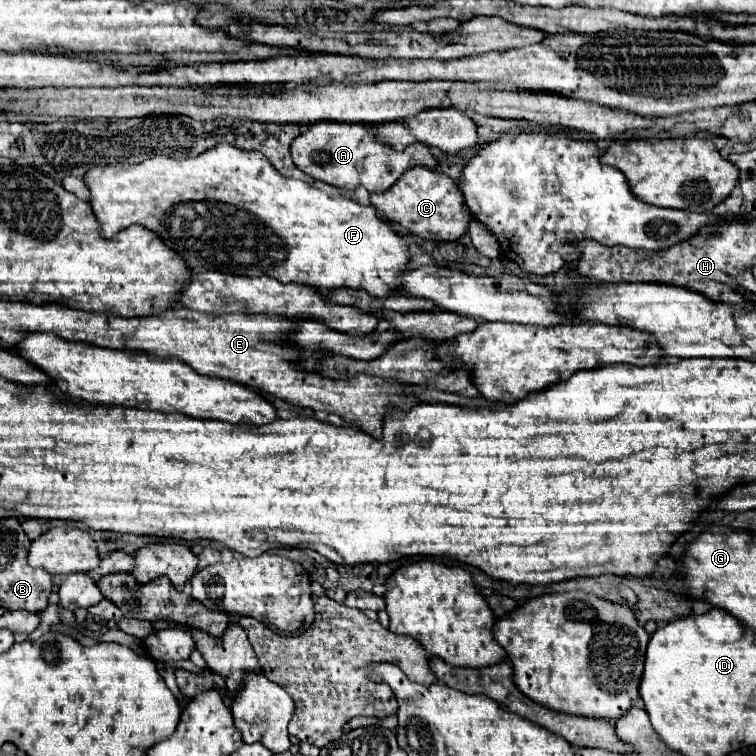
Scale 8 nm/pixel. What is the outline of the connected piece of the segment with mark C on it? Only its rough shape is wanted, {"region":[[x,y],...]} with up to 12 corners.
{"region":[[409,168],[371,204],[427,240],[457,240],[471,212],[457,184]]}

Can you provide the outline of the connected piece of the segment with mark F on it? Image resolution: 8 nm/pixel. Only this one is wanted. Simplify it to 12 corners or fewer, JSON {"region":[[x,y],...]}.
{"region":[[227,142],[91,166],[103,238],[191,272],[389,296],[373,206]]}

